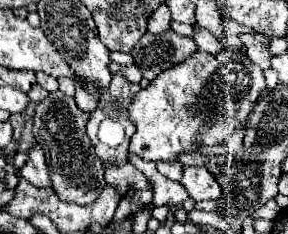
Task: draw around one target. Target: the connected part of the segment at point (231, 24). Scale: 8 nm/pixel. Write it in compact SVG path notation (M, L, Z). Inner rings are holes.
M230 18L223 20L223 29L226 35L235 35L239 36L242 33L249 32L250 29L240 25Z

